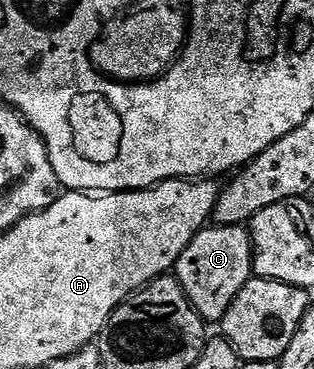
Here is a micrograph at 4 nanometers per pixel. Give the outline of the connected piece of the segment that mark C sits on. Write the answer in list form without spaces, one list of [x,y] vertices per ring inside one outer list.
[[[244,225],[205,226],[178,257],[174,268],[175,275],[189,305],[193,307],[191,310],[209,324],[219,324],[226,309],[230,309],[234,297],[238,297],[249,279],[253,278],[251,230]]]

